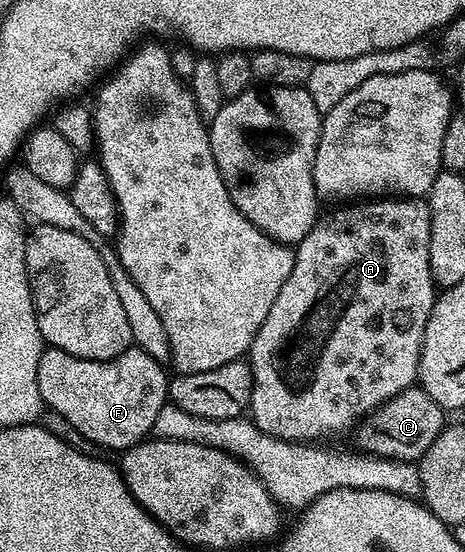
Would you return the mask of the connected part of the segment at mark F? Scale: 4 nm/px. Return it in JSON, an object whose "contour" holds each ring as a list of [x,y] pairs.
{"contour":[[[44,347],[41,362],[37,366],[37,386],[44,405],[51,408],[72,428],[87,440],[100,444],[103,448],[126,450],[152,435],[152,428],[158,411],[168,403],[168,373],[163,373],[164,365],[149,358],[145,350],[130,347],[112,360],[86,360],[73,354],[65,354],[60,348]]]}

